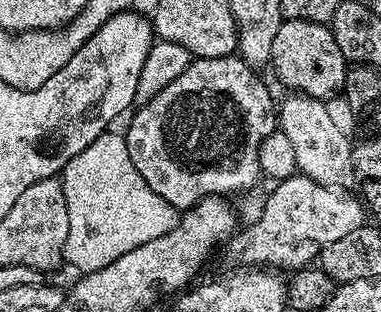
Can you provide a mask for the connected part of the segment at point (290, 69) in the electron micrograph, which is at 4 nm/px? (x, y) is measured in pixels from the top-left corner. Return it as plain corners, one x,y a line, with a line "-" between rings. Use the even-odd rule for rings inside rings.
282,19
279,30
275,34
275,42
271,42
269,64
273,72
294,93
310,96
316,100
332,101
332,96
342,91
345,86
347,61
343,58
343,50
339,50
339,42
335,42
333,30
329,24
316,24
306,20

